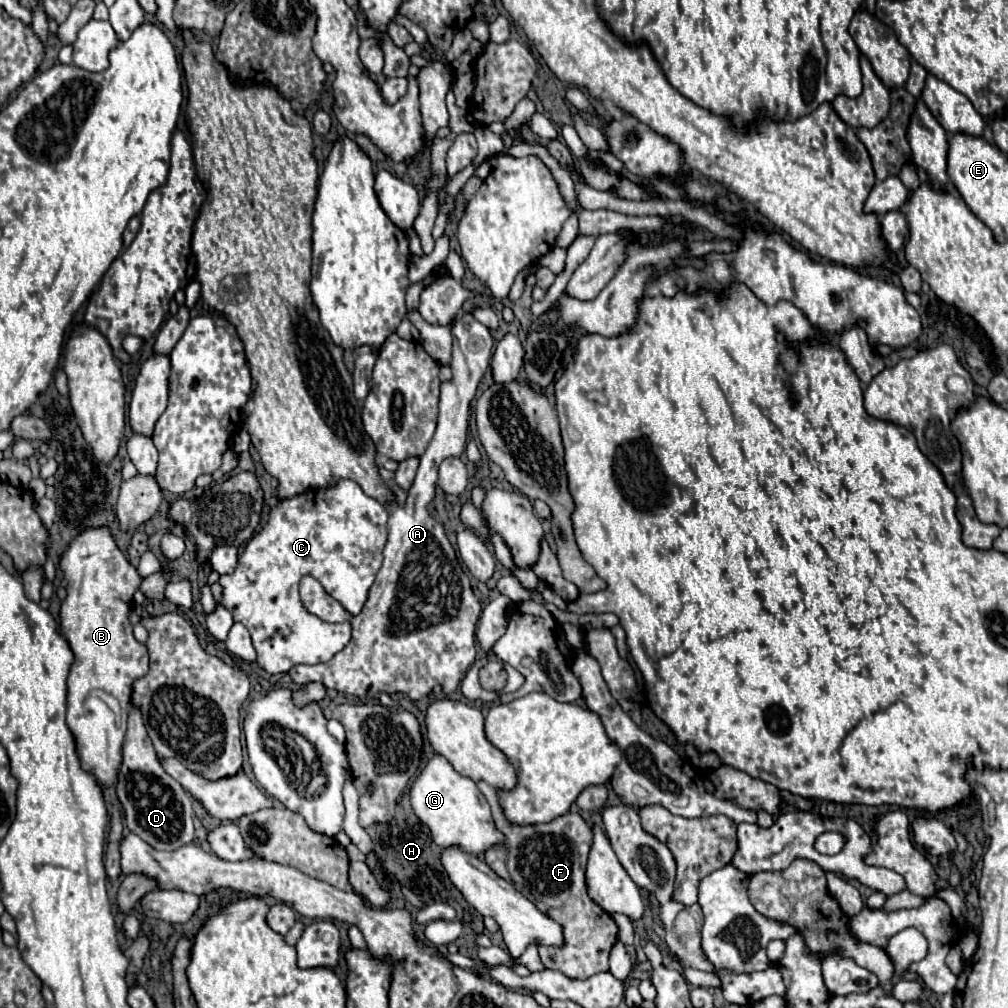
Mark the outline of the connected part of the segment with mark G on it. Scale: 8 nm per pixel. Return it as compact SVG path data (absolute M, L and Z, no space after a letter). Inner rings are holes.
M441 755L429 759L425 769L413 783L411 805L415 815L429 827L433 841L441 849L459 847L465 853L479 855L495 845L505 843L505 835L495 827L489 803L483 797L483 793L477 789L475 781L459 775L453 769L453 765Z

